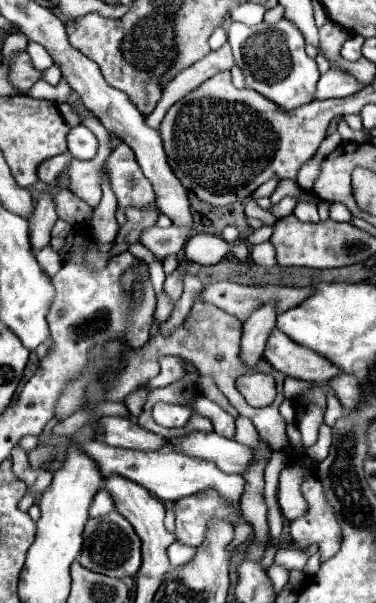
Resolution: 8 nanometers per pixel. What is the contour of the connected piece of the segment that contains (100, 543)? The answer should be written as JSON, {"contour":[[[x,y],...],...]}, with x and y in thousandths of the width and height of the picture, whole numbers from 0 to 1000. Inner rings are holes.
{"contour":[[[293,849],[287,856],[271,856],[271,859],[239,859],[223,876],[223,905],[213,919],[213,935],[277,955],[303,955],[303,959],[356,955],[378,932],[372,902],[378,899],[356,882],[351,869],[314,849]]]}

